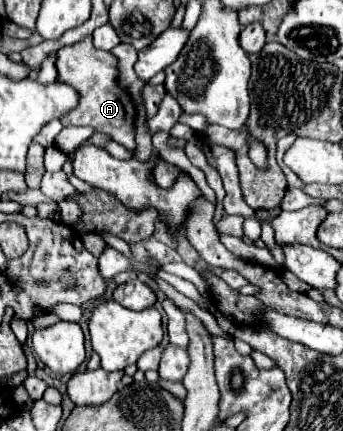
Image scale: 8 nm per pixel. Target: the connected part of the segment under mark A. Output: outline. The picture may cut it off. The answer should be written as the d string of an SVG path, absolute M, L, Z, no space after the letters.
M86 36L82 42L76 42L72 46L58 50L56 68L58 68L58 80L68 82L80 94L78 106L72 112L68 112L66 116L62 116L60 122L64 126L74 126L72 122L82 122L82 126L90 126L98 132L104 132L104 134L112 136L112 140L116 140L118 144L134 150L136 148L136 142L134 142L136 104L134 104L132 96L118 84L118 76L120 76L118 58L112 52L94 48L92 36Z

